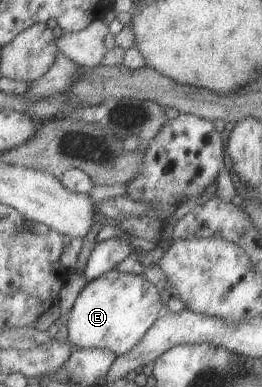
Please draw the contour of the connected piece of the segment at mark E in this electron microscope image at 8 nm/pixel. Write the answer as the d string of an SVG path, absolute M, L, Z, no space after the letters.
M113 268L88 281L72 303L67 322L67 340L78 349L105 348L115 356L128 352L163 312L157 285L143 276Z

